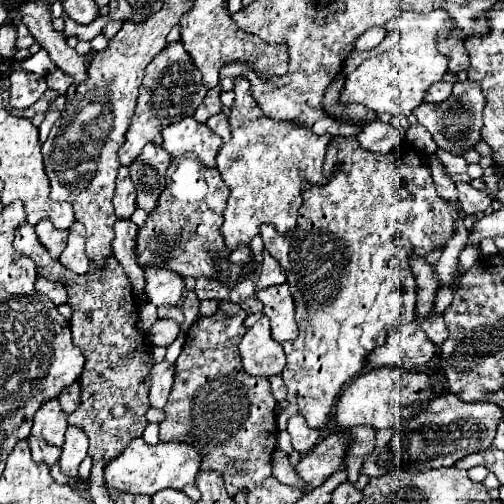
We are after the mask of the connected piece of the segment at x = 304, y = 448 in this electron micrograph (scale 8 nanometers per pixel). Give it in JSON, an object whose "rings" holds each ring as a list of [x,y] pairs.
{"rings":[[[296,415],[290,419],[286,431],[288,431],[290,437],[292,437],[292,447],[294,447],[294,451],[298,451],[300,455],[310,453],[310,451],[316,447],[318,439],[320,439],[320,433],[318,433],[316,429],[310,429],[308,423],[304,421],[304,417],[296,417]]]}

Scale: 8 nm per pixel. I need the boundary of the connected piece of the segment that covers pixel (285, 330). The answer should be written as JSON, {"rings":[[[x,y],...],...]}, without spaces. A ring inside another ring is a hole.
{"rings":[[[284,283],[284,285],[260,289],[258,299],[264,303],[264,315],[272,323],[272,339],[278,343],[296,339],[298,325],[294,319],[296,309],[294,309],[294,299],[290,295],[290,287]]]}

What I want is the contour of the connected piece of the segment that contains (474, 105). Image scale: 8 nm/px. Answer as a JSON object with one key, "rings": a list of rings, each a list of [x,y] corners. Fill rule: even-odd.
{"rings":[[[458,81],[452,89],[452,95],[434,107],[434,115],[430,115],[430,103],[422,103],[420,109],[414,111],[414,115],[416,115],[418,123],[424,125],[432,133],[432,139],[436,141],[438,147],[442,147],[454,155],[464,155],[468,149],[474,149],[482,137],[480,131],[484,127],[484,121],[482,121],[484,105],[486,105],[486,99],[484,99],[478,83],[472,83],[472,81],[460,83]]]}

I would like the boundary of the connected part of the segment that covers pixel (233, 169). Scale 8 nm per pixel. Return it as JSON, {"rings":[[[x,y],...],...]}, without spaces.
{"rings":[[[236,79],[234,93],[236,97],[230,113],[232,139],[222,145],[216,157],[216,167],[230,189],[230,197],[224,211],[224,223],[220,227],[224,237],[224,251],[216,253],[214,261],[218,265],[218,281],[228,287],[232,287],[244,271],[244,265],[230,261],[232,251],[238,245],[250,247],[252,237],[260,233],[260,225],[264,223],[274,225],[280,235],[292,231],[296,227],[296,215],[302,205],[302,183],[328,183],[328,179],[322,175],[322,165],[330,145],[330,137],[316,137],[310,129],[292,123],[276,123],[264,117],[250,95],[250,85],[246,79]]]}

